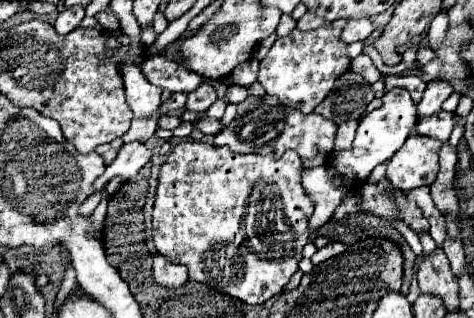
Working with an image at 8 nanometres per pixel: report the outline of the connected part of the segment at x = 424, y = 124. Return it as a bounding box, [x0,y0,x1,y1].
[415,111,455,143]

